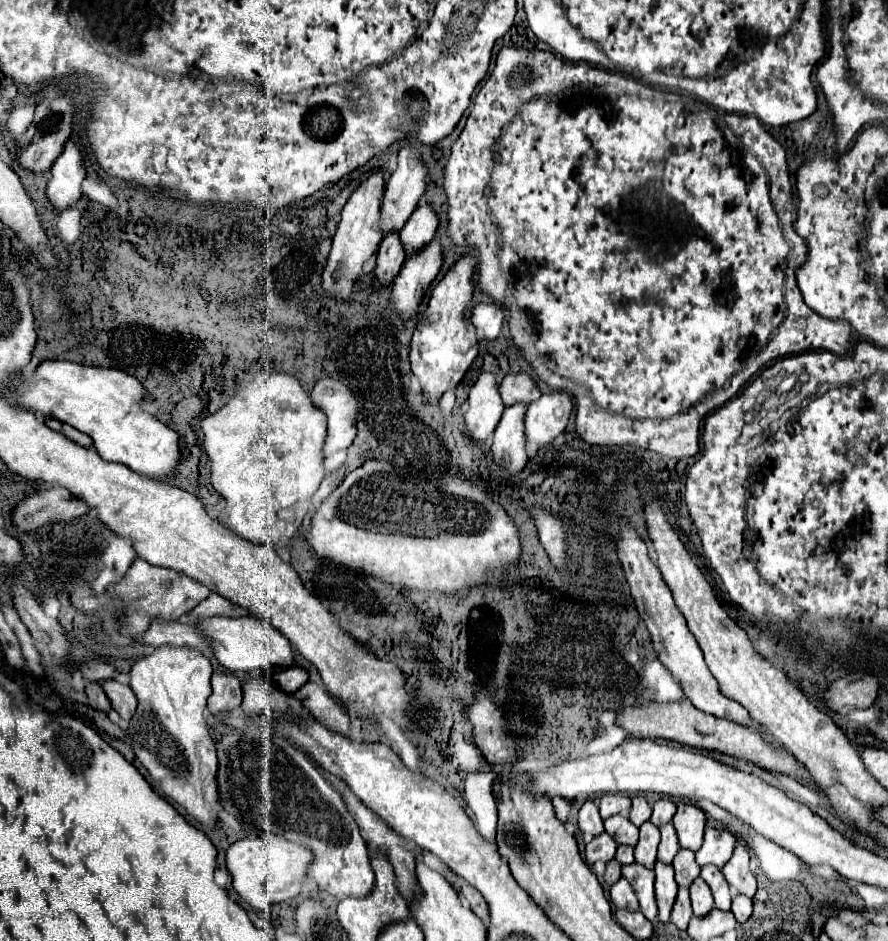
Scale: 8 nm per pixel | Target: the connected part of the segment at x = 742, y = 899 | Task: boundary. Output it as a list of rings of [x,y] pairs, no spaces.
[[[737,894],[737,896],[733,898],[731,912],[735,914],[737,922],[745,922],[745,920],[751,916],[751,912],[753,912],[753,900],[747,898],[747,896],[743,896],[743,894]]]

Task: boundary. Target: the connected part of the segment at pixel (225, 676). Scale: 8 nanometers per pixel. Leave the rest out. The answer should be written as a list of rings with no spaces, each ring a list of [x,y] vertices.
[[[215,672],[211,676],[213,694],[209,696],[207,708],[211,714],[221,714],[241,706],[241,680],[231,672]]]

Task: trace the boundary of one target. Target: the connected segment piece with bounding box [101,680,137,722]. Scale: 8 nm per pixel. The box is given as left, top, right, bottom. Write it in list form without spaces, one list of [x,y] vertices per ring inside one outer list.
[[[109,680],[109,682],[103,682],[101,684],[105,694],[109,694],[109,700],[113,704],[113,710],[123,718],[123,720],[131,720],[135,710],[137,710],[137,698],[133,694],[133,690],[125,684],[119,684],[115,680]]]

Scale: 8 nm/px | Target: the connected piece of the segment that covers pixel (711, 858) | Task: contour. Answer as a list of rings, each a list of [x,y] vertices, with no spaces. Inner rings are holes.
[[[707,828],[705,830],[705,842],[697,852],[697,864],[705,866],[705,864],[715,864],[719,868],[723,868],[727,864],[727,860],[733,854],[735,848],[735,836],[729,830],[723,828]]]

